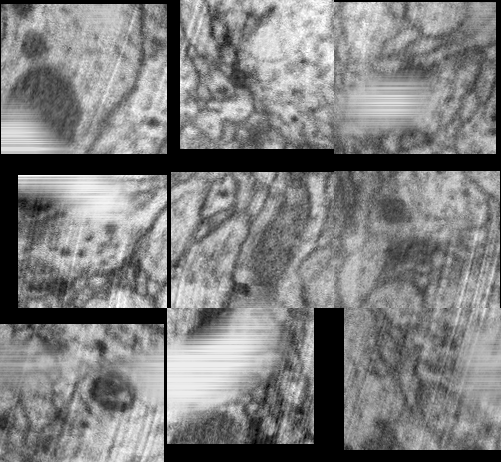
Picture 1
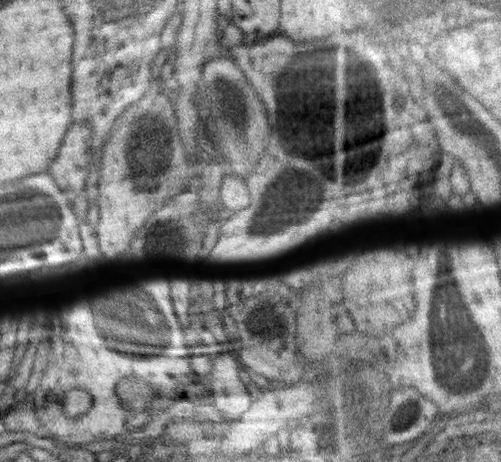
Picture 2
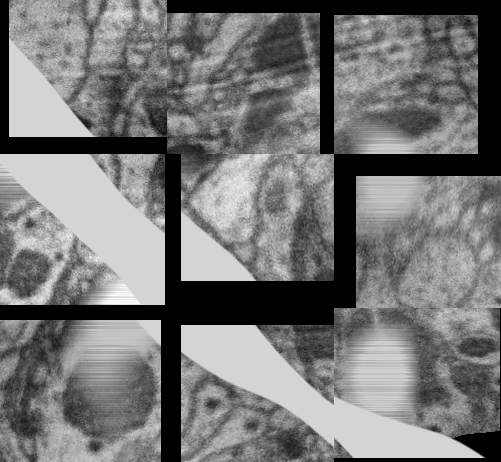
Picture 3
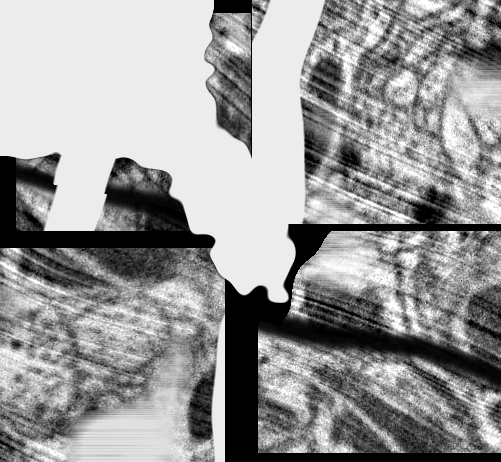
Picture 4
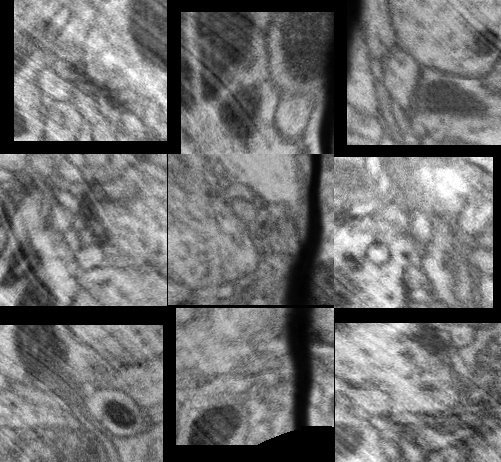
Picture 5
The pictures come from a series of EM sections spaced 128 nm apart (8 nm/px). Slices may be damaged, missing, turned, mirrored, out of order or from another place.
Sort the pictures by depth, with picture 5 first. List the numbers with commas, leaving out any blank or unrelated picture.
5, 2, 3, 4, 1

